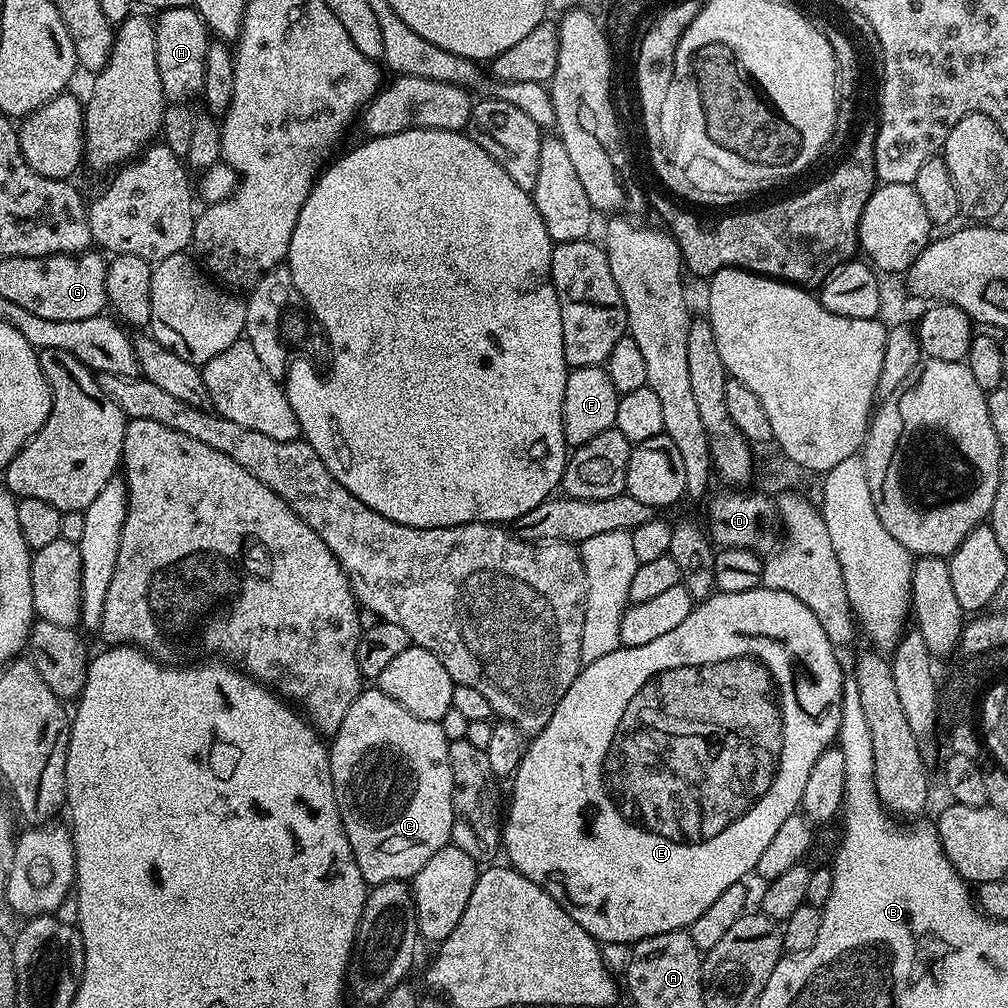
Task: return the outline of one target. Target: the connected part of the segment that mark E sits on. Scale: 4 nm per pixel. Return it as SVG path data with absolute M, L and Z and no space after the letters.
M757 586L741 592L717 591L709 596L707 600L699 601L693 607L691 614L682 622L678 622L678 626L674 626L674 630L666 630L666 634L662 634L662 638L654 638L654 642L646 642L637 648L621 646L618 650L606 654L606 658L598 658L598 662L583 665L580 673L574 678L570 690L566 690L562 702L558 702L554 714L550 714L550 722L546 722L544 729L537 736L533 736L527 741L520 758L520 765L516 768L515 776L511 777L512 801L509 804L507 801L506 815L502 820L502 852L503 855L508 855L507 863L526 878L530 878L530 882L542 886L542 890L546 890L546 894L550 894L550 898L557 900L566 910L566 914L570 914L570 918L574 918L574 922L578 922L578 926L582 926L582 930L586 930L601 945L625 944L625 946L631 946L637 940L650 938L654 934L691 929L693 922L722 893L730 886L741 883L747 872L749 874L755 873L758 858L762 858L762 850L766 850L766 846L770 846L770 841L774 839L774 834L778 834L782 822L786 822L786 818L793 816L800 808L802 790L806 790L806 782L810 778L810 770L814 766L814 762L818 762L818 758L824 752L824 749L839 737L840 719L844 709L846 673L840 669L840 660L836 657L836 652L837 649L830 642L830 638L826 638L826 630L822 630L822 622L818 622L816 615L802 602L798 602L798 598L794 598L794 594L786 594L782 590Z

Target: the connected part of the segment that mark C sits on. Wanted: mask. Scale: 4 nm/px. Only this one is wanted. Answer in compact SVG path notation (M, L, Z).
M365 687L360 695L354 698L350 710L346 710L346 718L342 718L342 726L336 731L336 735L331 737L328 761L330 762L330 774L332 775L332 785L336 795L340 821L344 827L346 838L350 842L350 850L358 862L358 870L362 870L362 878L365 884L375 886L391 880L411 881L412 877L418 874L418 870L422 870L422 866L426 866L426 862L430 862L432 855L451 841L454 778L450 774L448 739L437 721L414 718L414 714L410 714L410 710L398 706L398 702L394 702L394 698L390 698L386 693L380 691L379 687Z

